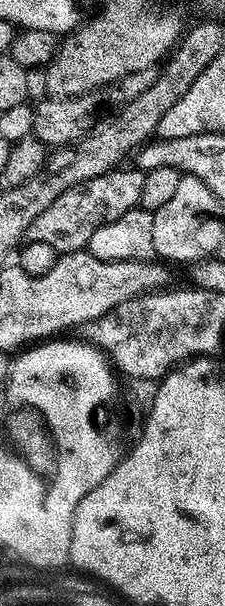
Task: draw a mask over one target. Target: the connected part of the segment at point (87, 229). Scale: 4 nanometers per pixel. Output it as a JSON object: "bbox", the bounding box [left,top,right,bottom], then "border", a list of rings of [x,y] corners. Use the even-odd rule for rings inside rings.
{"bbox":[27,168,145,252],"border":[[[116,168],[101,176],[93,176],[93,180],[85,180],[57,196],[33,224],[27,229],[27,242],[49,244],[56,252],[81,250],[87,242],[105,224],[113,224],[113,220],[121,220],[125,212],[136,209],[141,200],[141,188],[145,188],[145,173],[138,168]]]}

